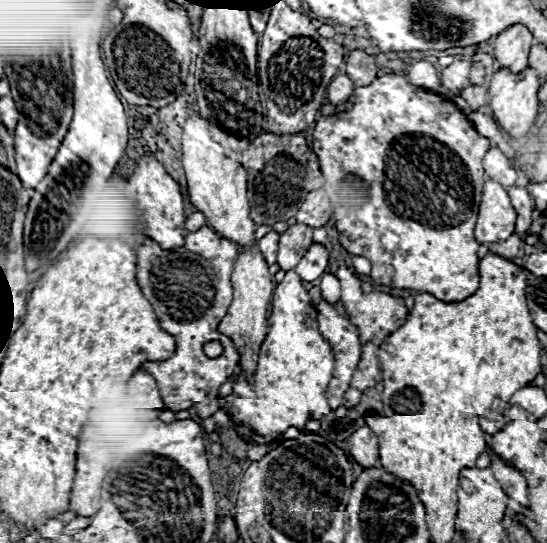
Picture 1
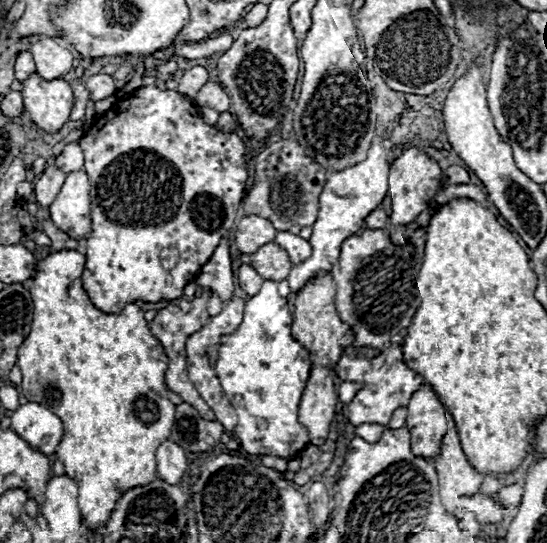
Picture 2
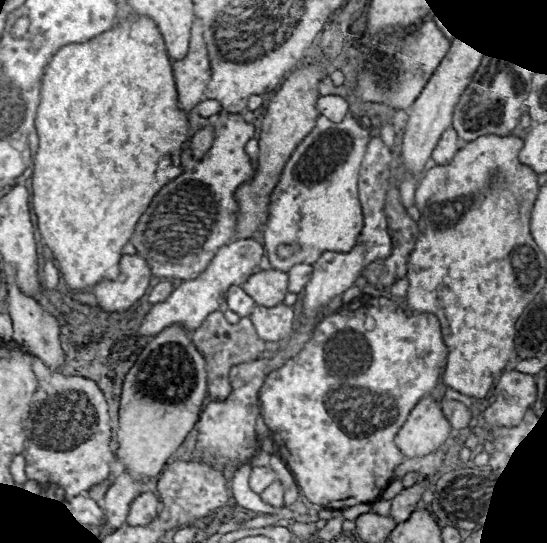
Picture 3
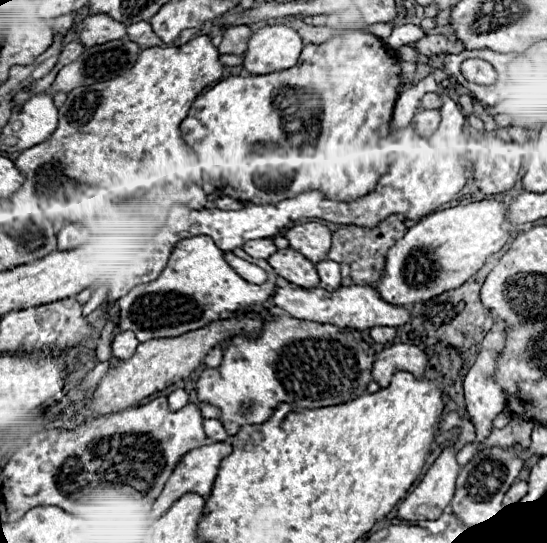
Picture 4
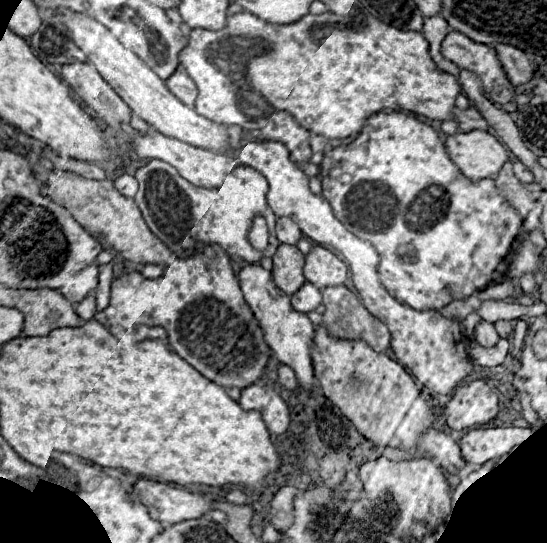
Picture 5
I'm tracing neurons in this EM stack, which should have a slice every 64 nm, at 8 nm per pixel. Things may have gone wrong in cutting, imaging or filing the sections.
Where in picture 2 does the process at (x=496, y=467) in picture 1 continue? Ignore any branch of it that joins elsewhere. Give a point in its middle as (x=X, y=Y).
(x=11, y=510)

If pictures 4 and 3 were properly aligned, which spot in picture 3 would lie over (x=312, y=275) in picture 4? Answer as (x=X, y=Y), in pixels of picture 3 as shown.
(x=250, y=289)

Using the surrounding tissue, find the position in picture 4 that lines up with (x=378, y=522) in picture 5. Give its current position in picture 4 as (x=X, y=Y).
(x=539, y=307)

